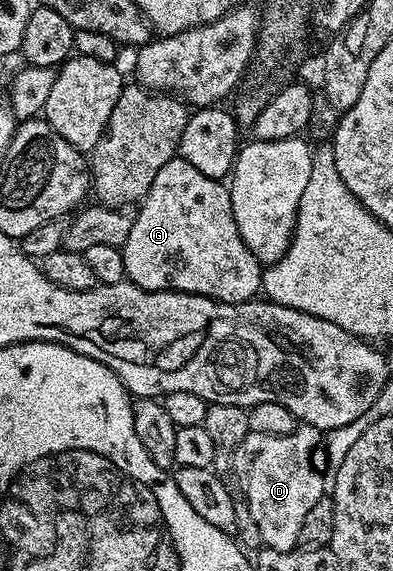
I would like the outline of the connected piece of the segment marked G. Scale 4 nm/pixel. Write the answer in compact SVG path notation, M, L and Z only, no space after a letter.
M180 156L168 160L164 168L156 172L152 188L148 188L134 214L132 232L128 232L128 240L120 249L126 278L145 290L179 290L215 298L217 302L249 302L262 289L264 266L256 260L248 244L244 244L236 228L229 189L219 179L204 176L204 172L192 168L192 164Z

